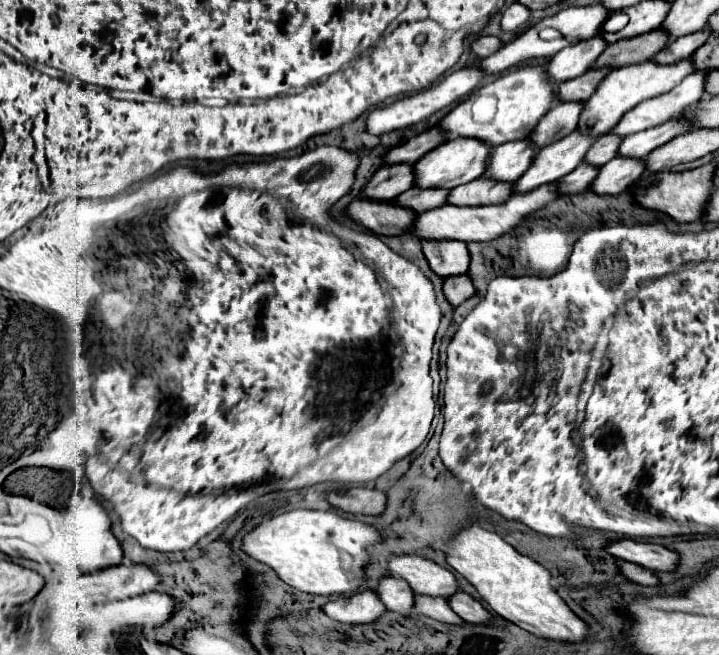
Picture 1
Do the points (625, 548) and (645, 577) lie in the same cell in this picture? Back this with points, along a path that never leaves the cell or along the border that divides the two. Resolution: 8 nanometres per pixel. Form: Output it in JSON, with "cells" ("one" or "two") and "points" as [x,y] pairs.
{"cells":"two","points":[[616,558],[642,565],[654,572]]}

